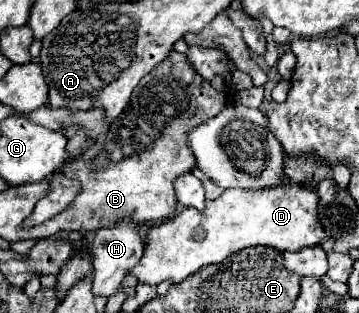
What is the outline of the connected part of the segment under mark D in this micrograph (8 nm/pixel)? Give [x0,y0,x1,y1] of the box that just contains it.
[131,184,327,286]

